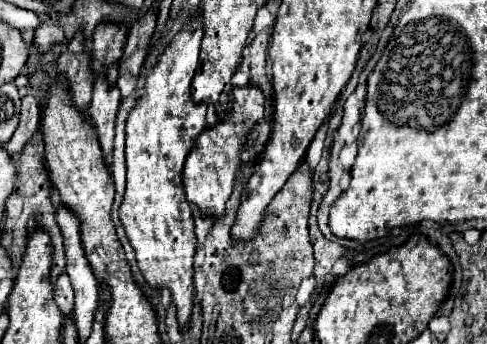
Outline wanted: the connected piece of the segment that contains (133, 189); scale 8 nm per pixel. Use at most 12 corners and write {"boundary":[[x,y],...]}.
{"boundary":[[188,22],[126,120],[120,222],[178,322],[194,306],[196,232],[182,168],[202,24]]}

